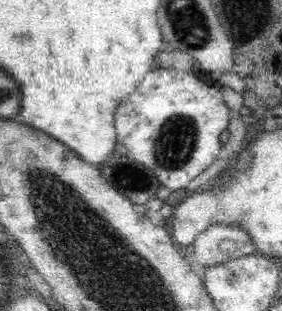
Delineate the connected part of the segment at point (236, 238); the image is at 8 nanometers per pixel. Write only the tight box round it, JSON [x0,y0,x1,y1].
[191,222,258,268]

